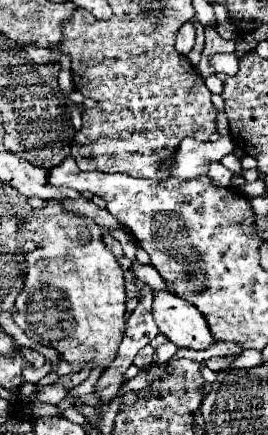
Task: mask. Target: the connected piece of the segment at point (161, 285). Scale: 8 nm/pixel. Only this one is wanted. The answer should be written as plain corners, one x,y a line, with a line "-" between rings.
137,260
133,262
133,266
135,266
135,274
141,282
151,286
153,290
169,290
167,282
161,278
161,274
157,274
157,270
153,270
153,266
141,266

